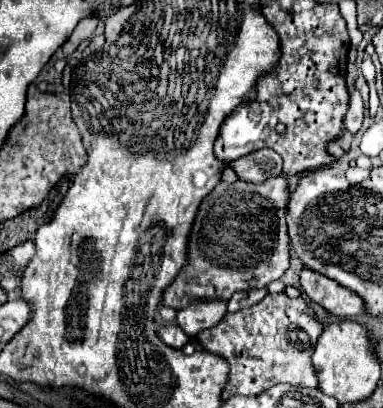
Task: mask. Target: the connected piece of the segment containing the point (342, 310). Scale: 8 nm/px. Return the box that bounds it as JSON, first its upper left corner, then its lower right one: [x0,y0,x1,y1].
[300,268,364,320]

